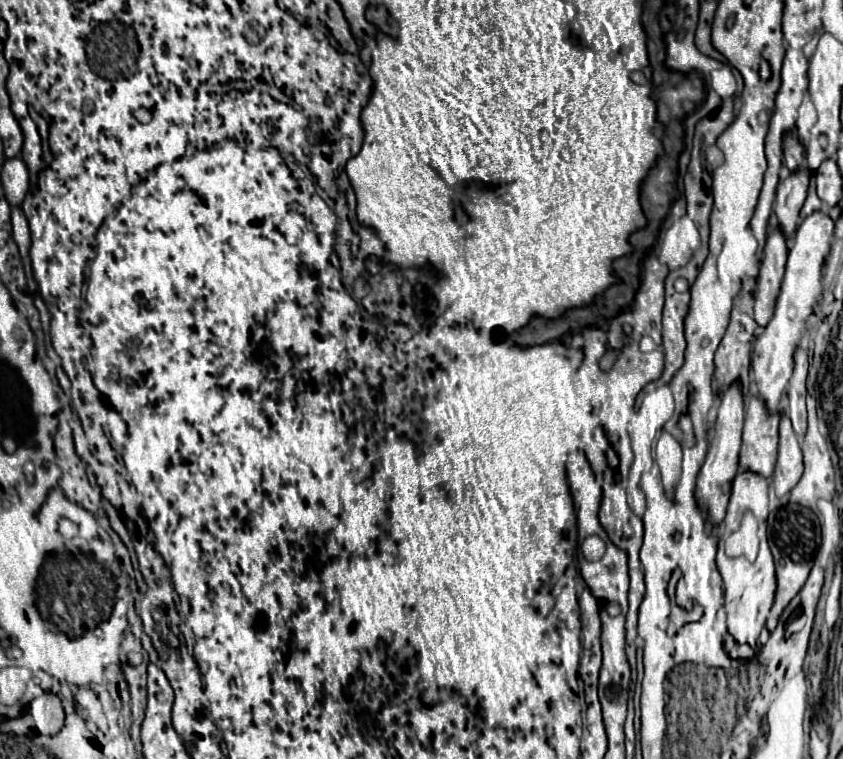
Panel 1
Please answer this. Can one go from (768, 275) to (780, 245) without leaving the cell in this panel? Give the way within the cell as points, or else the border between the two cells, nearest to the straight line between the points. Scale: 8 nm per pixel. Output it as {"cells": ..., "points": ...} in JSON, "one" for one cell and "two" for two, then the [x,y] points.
{"cells":"one","points":[[770,257]]}

